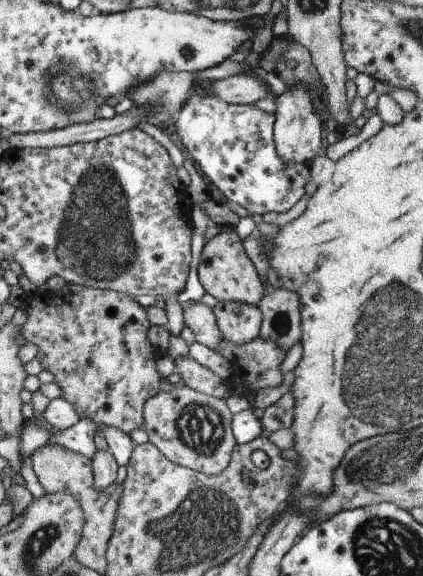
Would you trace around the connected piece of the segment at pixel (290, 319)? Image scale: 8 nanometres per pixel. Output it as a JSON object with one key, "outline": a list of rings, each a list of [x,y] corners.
{"outline":[[[290,290],[266,291],[259,302],[262,312],[262,338],[274,340],[280,348],[288,351],[302,336],[300,298]]]}

